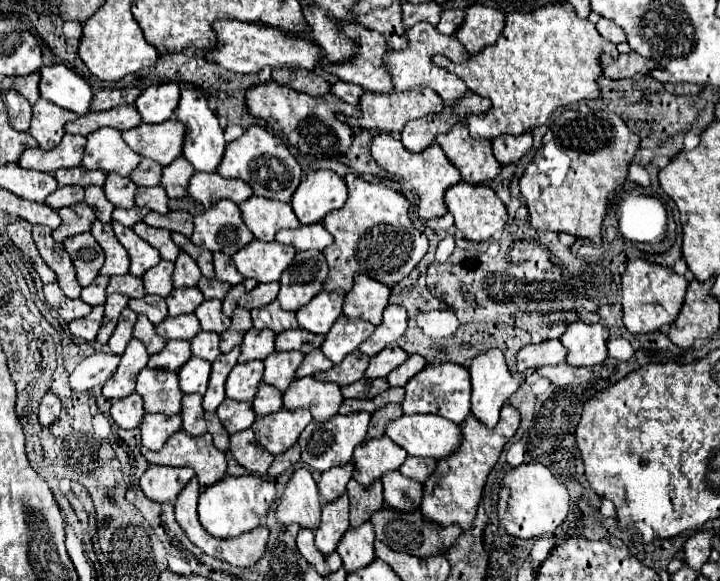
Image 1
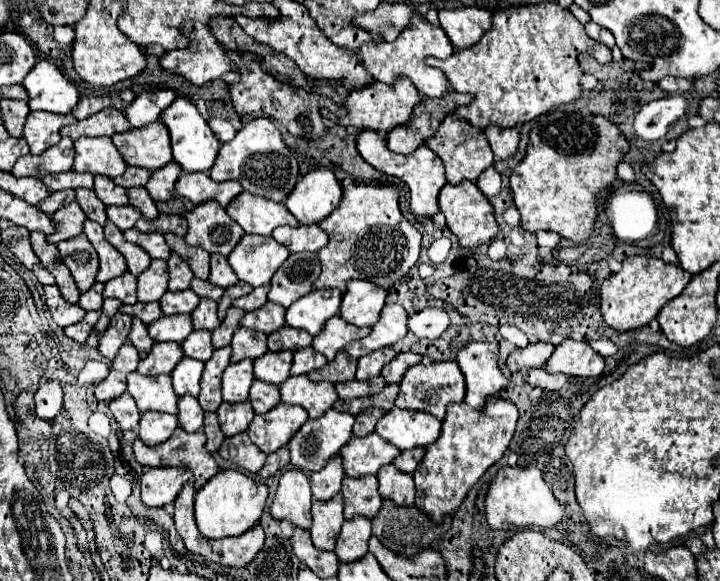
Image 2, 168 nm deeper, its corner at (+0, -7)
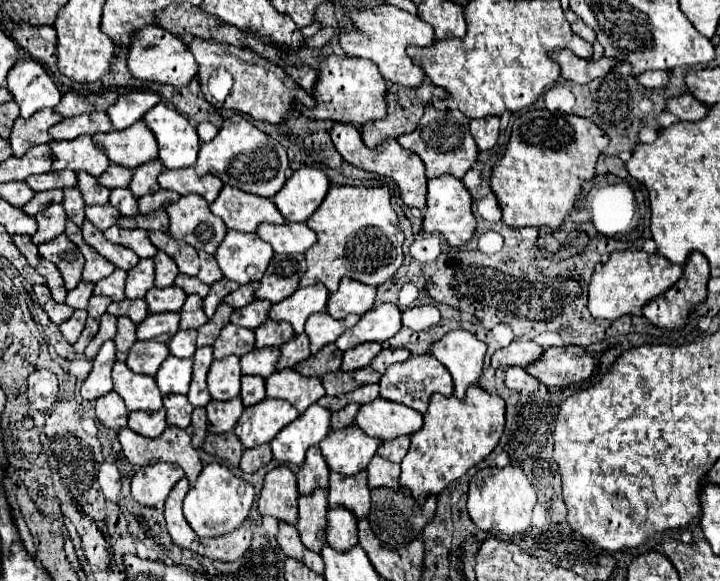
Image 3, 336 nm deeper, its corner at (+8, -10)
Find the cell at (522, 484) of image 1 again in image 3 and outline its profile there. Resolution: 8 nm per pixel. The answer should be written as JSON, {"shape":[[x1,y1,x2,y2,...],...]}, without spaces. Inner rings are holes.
{"shape":[[505,466,505,468,485,468,477,472,469,482,467,492,467,510,471,520,477,524,477,528,491,532,491,534,503,534,503,536,515,536,531,528,531,510,537,502,537,494,533,486,529,484,527,476,519,466]]}

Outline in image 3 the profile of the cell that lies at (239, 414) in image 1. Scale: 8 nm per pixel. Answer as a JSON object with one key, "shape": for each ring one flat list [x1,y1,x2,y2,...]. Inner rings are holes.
{"shape":[[233,398,227,402,219,402,219,400,211,400,207,404,207,418,209,418,209,432,213,434,223,434,223,432,231,432,239,420,239,416,243,414,243,404,241,398]]}

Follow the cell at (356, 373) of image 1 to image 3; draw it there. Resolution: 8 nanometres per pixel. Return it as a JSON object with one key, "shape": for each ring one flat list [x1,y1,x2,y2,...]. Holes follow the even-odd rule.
{"shape":[[327,344,327,346,323,346,323,350,319,350,319,354,311,356,307,362,301,362,299,366,295,366,295,370,301,376,323,378,325,374,341,368,341,358,343,358,343,352,335,344]]}

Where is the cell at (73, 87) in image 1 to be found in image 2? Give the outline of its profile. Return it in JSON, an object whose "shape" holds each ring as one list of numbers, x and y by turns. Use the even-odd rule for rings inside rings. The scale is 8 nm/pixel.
{"shape":[[51,61,35,63,31,75,23,79,23,87,27,89,31,111,71,113,79,101,79,93,73,83]]}

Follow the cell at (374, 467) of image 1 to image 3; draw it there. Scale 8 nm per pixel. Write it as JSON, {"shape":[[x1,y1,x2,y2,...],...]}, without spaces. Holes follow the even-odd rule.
{"shape":[[357,426,331,432,319,444,329,468,343,476,353,476,359,470,365,470,379,446,381,442,377,438,363,434]]}

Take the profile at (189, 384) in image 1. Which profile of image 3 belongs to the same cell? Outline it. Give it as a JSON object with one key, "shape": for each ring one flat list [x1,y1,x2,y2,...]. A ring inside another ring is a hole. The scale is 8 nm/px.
{"shape":[[169,356,157,372,157,386,161,394,187,394,191,382,191,366,189,358]]}

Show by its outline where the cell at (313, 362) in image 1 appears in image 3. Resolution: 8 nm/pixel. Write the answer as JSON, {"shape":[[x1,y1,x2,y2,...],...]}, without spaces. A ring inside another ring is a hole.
{"shape":[[297,334,297,338,293,338,291,342,287,342,281,348,281,358,279,358,277,370,295,368,299,362,307,360,309,356,311,356,311,352,309,352,309,338,307,338,307,334]]}

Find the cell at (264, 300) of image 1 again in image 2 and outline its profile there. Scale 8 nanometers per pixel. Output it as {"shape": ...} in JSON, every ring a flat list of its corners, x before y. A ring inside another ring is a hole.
{"shape":[[261,285,261,287,253,289,247,297,241,299,241,307,245,311,255,311,255,309,263,307,267,303,267,293,269,293,269,285]]}

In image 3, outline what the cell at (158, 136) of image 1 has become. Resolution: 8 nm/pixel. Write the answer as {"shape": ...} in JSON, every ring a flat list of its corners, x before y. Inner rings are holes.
{"shape":[[143,120,125,130,113,130,107,134,95,134,93,142,107,154,113,164,135,170,137,166,157,160,157,142]]}

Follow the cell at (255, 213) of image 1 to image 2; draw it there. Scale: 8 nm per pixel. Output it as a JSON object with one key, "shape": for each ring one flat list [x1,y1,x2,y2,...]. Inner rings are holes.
{"shape":[[247,191,239,193,227,205,225,211,233,221,237,221,243,227,245,233,257,233,265,237,269,237,271,231,279,225,299,225,299,221,289,213,289,209,283,203,275,203,271,199,263,199]]}

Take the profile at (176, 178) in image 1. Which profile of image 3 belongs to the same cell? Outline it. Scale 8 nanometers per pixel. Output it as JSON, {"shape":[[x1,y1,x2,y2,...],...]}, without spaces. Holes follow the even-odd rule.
{"shape":[[151,160,143,166,139,166,133,172,133,180,131,180,131,192,135,194,135,198,141,198,145,194,153,194,159,190,159,182,157,176,165,170,165,166,159,160]]}

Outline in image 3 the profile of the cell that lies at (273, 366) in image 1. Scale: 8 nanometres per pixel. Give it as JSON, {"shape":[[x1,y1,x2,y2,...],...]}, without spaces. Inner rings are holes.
{"shape":[[255,348,253,352,241,358,241,370,243,374,249,376,269,378,277,370,279,356,281,356,279,348]]}

